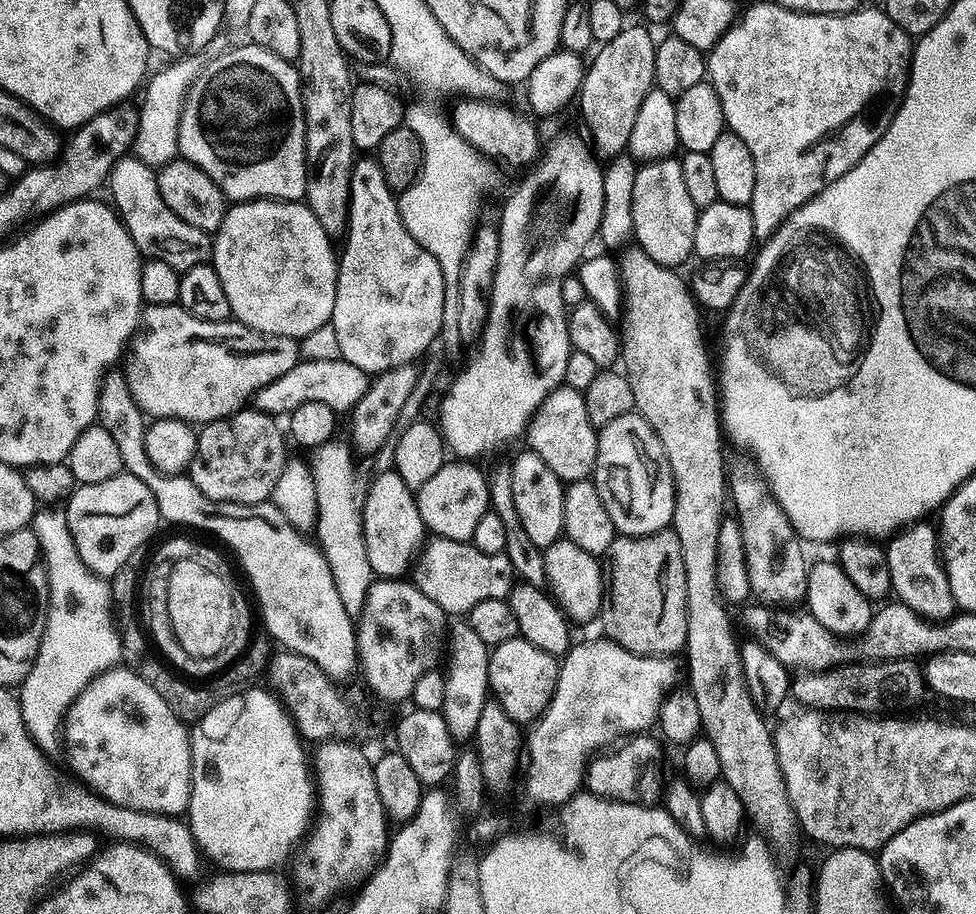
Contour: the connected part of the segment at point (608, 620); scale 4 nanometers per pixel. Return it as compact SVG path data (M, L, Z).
M671 527L649 536L617 535L612 541L606 553L606 564L608 560L612 569L606 572L606 591L598 617L599 623L604 623L603 635L607 639L640 656L663 656L681 651L682 638L665 638L662 621L658 619L658 614L666 614L666 573L662 566L666 566L666 556L674 552L680 552L680 543Z

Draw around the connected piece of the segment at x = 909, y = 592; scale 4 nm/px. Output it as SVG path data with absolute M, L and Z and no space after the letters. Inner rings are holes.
M917 522L893 535L887 541L886 551L892 592L899 603L910 606L923 620L943 622L957 615L956 599L944 573L941 553L938 551L938 532L928 522Z

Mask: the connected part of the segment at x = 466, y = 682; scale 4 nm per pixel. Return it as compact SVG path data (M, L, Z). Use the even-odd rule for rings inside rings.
M466 622L451 625L450 651L446 656L446 698L442 715L450 734L457 741L471 741L478 730L478 718L482 715L482 706L489 703L490 689L488 686L488 654L490 645L482 642L478 634ZM452 648L452 653L451 652Z

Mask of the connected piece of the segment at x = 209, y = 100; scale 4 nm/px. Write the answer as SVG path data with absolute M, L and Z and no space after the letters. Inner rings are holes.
M251 42L229 48L232 49L214 57L201 72L199 69L188 88L180 115L179 155L201 168L229 201L303 201L308 186L308 165L304 155L304 103L299 71L289 61L278 58L278 54Z

